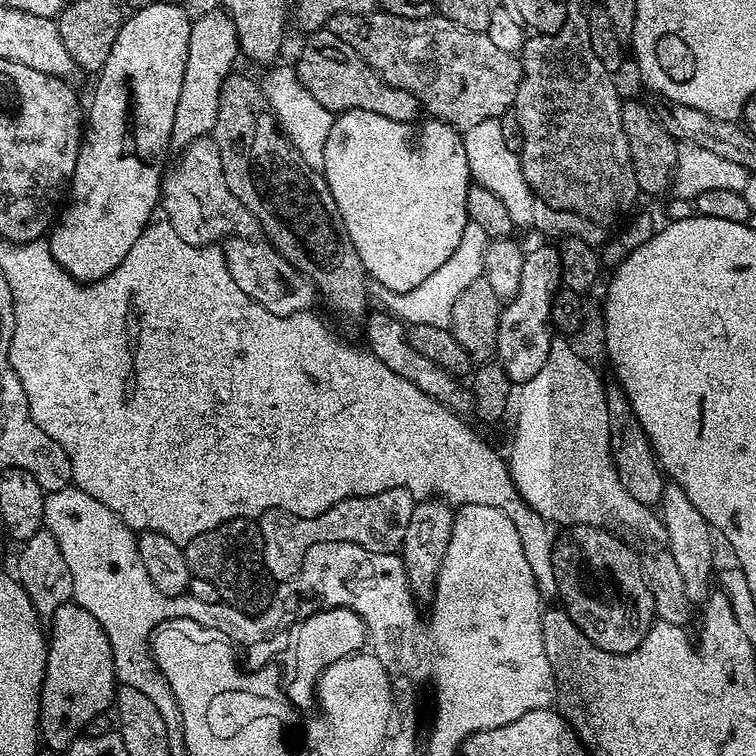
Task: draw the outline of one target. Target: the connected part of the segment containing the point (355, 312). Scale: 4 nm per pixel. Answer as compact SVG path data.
M240 70L233 71L231 76L224 79L218 118L210 136L218 146L218 154L222 158L222 174L226 178L226 186L230 186L230 194L234 194L234 198L238 198L238 202L242 202L242 206L251 212L259 231L265 232L263 235L267 243L281 252L314 285L322 300L334 311L344 316L363 317L364 307L368 304L369 281L358 258L358 250L354 250L354 242L350 242L350 234L346 234L342 214L338 214L338 202L334 202L334 194L330 194L324 173L306 166L296 145L288 139L281 125L277 124L276 115L268 105L263 87L257 81L255 84L250 77L243 76Z

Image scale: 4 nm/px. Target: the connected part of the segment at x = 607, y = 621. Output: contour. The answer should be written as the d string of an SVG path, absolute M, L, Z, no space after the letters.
M574 524L567 530L561 531L556 537L556 543L552 546L552 561L554 562L554 578L558 578L558 590L560 591L558 600L564 611L570 614L572 621L578 626L578 630L582 630L582 634L586 634L586 638L594 645L607 652L613 652L619 656L625 656L627 652L633 652L635 648L641 644L646 638L646 634L651 632L656 616L656 607L654 606L654 598L652 592L648 588L648 577L646 575L645 565L640 565L640 560L619 540L615 531L606 528L596 528L592 524Z

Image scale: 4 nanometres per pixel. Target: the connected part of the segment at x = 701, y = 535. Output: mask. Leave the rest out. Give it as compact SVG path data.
M665 483L658 503L658 515L662 525L663 535L668 535L667 555L678 566L678 574L684 576L684 594L693 605L700 606L709 599L708 583L712 580L712 536L713 529L709 528L706 518L694 510L694 502L686 498L686 490L682 486Z

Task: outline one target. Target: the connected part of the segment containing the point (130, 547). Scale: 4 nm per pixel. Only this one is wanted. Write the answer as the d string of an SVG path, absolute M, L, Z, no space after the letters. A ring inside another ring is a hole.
M69 486L62 490L54 490L47 493L44 498L44 528L50 534L54 534L54 538L58 541L58 546L62 550L62 558L66 558L66 566L70 566L70 578L72 579L72 600L78 606L87 608L88 611L96 615L97 620L104 626L104 631L108 634L108 641L113 642L138 642L138 658L140 658L140 652L142 648L149 648L150 645L144 640L144 630L140 628L140 612L138 610L132 610L130 612L130 598L140 598L140 590L146 592L146 586L148 583L146 580L150 580L150 574L146 574L146 566L142 566L142 558L138 554L138 546L136 545L138 536L133 529L126 526L126 522L122 522L122 518L118 518L118 514L114 514L114 510L110 510L106 506L102 506L102 502L98 502L98 498L90 498L90 494L86 494L81 488L75 486Z

